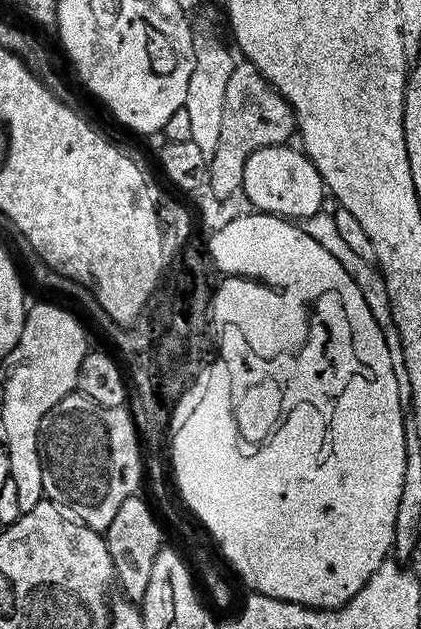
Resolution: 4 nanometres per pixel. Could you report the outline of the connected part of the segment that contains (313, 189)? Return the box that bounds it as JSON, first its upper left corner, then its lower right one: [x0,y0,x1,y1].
[242,145,325,221]

